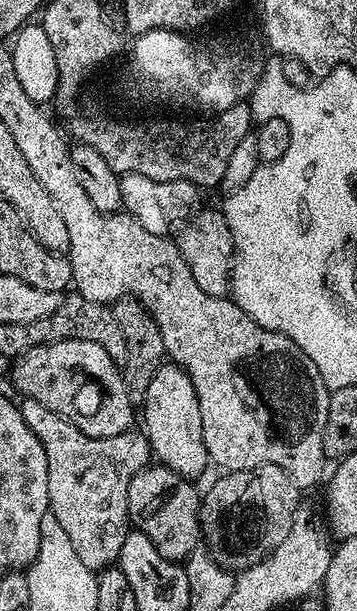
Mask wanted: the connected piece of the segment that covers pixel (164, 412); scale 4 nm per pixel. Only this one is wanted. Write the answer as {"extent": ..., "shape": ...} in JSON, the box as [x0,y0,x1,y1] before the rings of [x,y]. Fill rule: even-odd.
{"extent":[140,364,211,480],"shape":[[[164,364],[156,372],[156,376],[152,376],[152,384],[148,384],[148,392],[142,398],[140,403],[140,422],[143,422],[146,427],[144,427],[144,433],[146,438],[150,441],[150,453],[161,465],[169,468],[172,472],[176,472],[182,478],[189,478],[191,480],[197,479],[197,474],[202,474],[206,470],[206,466],[211,465],[210,457],[208,452],[204,448],[204,424],[200,424],[200,400],[196,400],[196,388],[192,388],[192,380],[186,375],[185,370],[181,366],[176,366],[173,364]]]}

